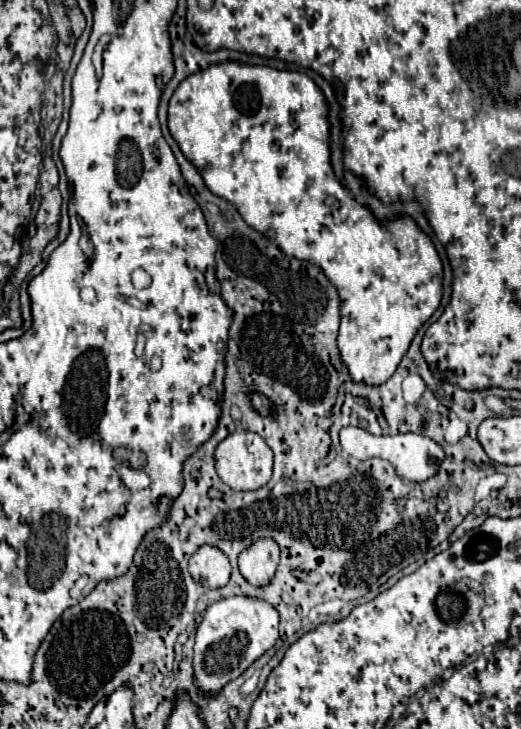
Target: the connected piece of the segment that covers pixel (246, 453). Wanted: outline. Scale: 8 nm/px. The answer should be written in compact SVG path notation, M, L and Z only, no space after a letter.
M236 431L230 433L216 447L216 473L234 491L252 491L266 485L272 477L272 449L264 443L258 433Z

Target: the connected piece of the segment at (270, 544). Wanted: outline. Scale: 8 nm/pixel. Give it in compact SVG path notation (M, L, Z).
M262 537L244 549L244 553L240 553L238 567L252 585L266 585L274 577L278 559L280 547L276 541L272 541L272 537Z

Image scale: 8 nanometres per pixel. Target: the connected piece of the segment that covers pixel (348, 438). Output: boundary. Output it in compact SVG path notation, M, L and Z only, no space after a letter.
M344 427L340 431L340 443L344 447L344 453L356 461L364 461L370 457L380 457L390 461L396 467L396 473L406 479L406 481L426 481L428 477L432 477L442 459L444 459L444 451L438 443L434 443L432 439L418 435L418 433L404 433L404 435L392 435L392 437L374 437L368 431L360 429L360 427Z

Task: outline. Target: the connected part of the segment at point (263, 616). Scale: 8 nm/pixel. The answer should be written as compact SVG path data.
M224 597L208 605L202 623L198 625L194 645L194 673L200 691L216 693L228 681L240 677L262 653L278 639L280 613L262 597Z

